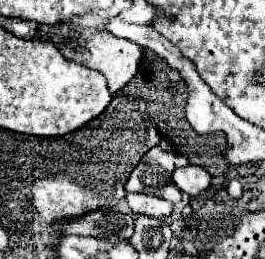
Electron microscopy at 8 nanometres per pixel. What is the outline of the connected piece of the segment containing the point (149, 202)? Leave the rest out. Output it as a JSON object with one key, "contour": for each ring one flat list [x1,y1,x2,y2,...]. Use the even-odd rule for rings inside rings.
{"contour":[[126,193,124,201,134,213,146,215,146,217,166,217,174,209,168,201,152,197,152,195,144,195,144,193]]}

